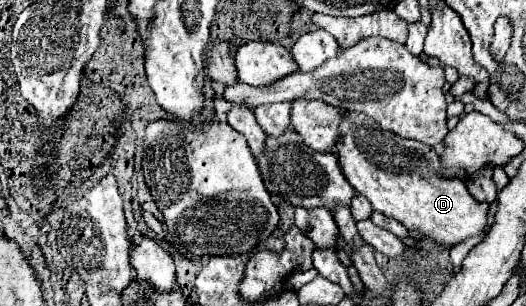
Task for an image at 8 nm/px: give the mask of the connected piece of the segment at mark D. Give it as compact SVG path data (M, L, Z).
M351 111L343 113L337 155L347 181L369 199L373 211L397 219L407 229L433 239L437 245L451 249L469 237L487 233L489 203L477 201L467 191L463 179L443 179L441 159L431 145L383 131L367 115Z

